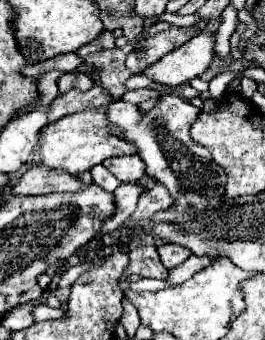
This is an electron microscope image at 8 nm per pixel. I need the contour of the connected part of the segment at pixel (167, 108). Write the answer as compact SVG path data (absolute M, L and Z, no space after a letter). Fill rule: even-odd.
M164 95L154 109L140 111L140 107L126 101L112 101L106 107L106 119L110 125L118 127L122 133L120 139L132 143L146 163L146 173L156 183L164 185L174 197L174 205L162 209L152 215L152 221L180 221L180 217L188 215L188 203L196 209L196 215L204 215L220 207L224 199L226 171L218 163L212 161L212 155L200 143L194 143L190 137L190 127L196 121L200 111L186 99L178 95Z

